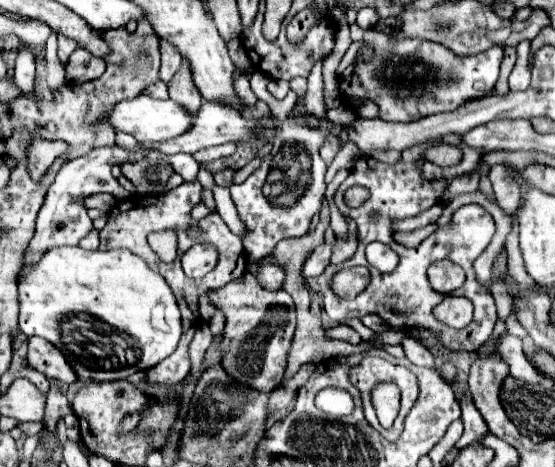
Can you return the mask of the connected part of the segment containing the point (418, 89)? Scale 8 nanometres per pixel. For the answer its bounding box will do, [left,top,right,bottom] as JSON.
[340,26,502,122]

